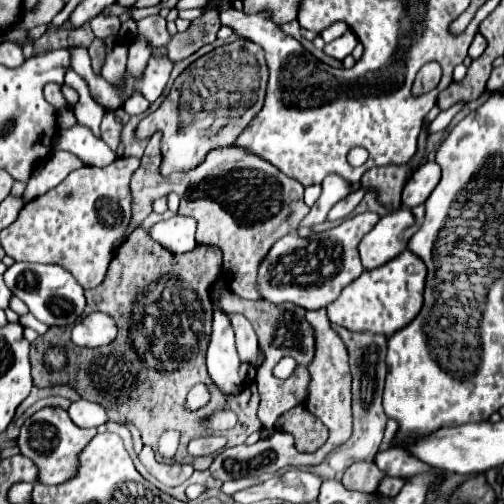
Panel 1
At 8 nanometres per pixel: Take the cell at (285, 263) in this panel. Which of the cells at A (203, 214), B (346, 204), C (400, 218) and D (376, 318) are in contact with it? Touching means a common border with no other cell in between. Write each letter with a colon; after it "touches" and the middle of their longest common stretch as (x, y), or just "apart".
A: touches (266, 256)
B: touches (343, 219)
C: touches (359, 243)
D: touches (345, 287)

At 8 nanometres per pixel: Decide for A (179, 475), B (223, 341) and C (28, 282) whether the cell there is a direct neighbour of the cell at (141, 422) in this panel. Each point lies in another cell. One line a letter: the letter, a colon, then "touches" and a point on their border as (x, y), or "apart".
A: touches (182, 463)
B: touches (206, 364)
C: touches (60, 325)

